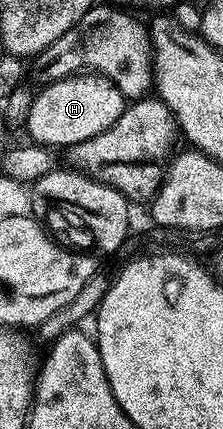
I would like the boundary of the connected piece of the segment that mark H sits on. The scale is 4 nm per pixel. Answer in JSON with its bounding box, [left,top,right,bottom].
[28,73,126,149]

